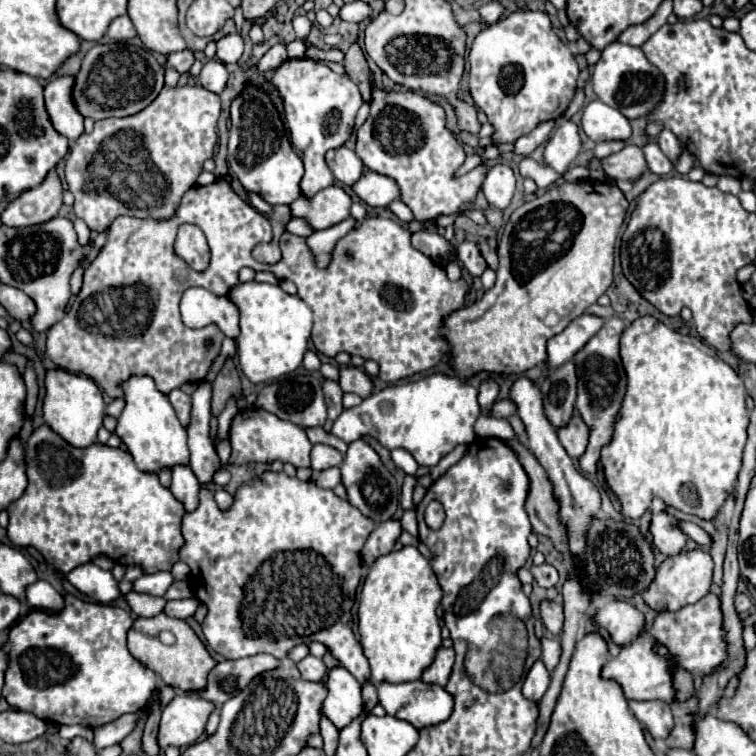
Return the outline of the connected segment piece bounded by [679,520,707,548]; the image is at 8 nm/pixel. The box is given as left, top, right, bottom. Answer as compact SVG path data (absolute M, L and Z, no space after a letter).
M679 520L679 528L697 544L701 544L703 548L707 548L707 532L701 530L697 524L691 524L691 522L685 522L685 520Z

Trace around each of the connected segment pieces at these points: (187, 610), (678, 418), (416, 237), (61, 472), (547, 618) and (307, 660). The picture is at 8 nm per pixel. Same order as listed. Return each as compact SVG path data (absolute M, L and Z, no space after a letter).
M187 598L187 600L173 600L173 602L167 602L163 612L165 612L167 616L185 620L185 618L193 616L195 608L197 608L197 600L195 600L195 598Z
M653 316L637 318L631 324L631 328L627 328L623 332L621 360L623 360L623 368L627 372L627 394L625 394L625 400L623 400L623 406L621 406L621 412L619 412L619 418L615 424L613 440L609 446L605 446L601 450L601 464L603 464L603 472L605 472L609 488L615 492L615 496L619 498L619 502L623 506L623 514L627 518L641 518L645 514L645 510L651 506L651 498L659 496L671 508L677 508L685 514L699 516L703 520L713 520L717 516L717 512L721 510L721 506L727 502L727 498L735 492L737 476L741 470L741 456L743 456L743 448L745 448L745 440L747 440L747 426L749 426L749 412L745 408L747 392L745 392L743 380L737 376L737 372L729 364L725 364L719 356L715 356L715 350L711 346L707 346L701 338L683 336L683 334L667 328Z
M413 232L411 234L411 244L413 248L421 250L423 254L431 256L431 254L439 254L439 256L451 256L451 260L457 260L457 256L453 254L453 244L447 242L443 236L439 234L431 234L431 232Z
M41 424L33 430L25 444L25 464L29 486L17 504L7 508L7 538L13 546L37 548L41 556L63 574L69 574L73 568L91 562L97 556L109 556L123 566L143 566L147 574L169 570L171 564L177 562L179 546L183 546L179 522L185 510L179 506L173 494L161 486L155 474L143 474L137 470L131 454L125 450L109 448L105 444L75 448L55 434L47 424Z
M541 602L541 618L545 628L553 634L559 636L563 632L563 604L557 602Z
M305 656L301 662L297 662L297 668L301 676L309 682L321 682L327 674L327 666L323 664L321 658L315 658L315 656Z

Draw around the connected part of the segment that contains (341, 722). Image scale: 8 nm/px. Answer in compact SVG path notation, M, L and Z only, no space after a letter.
M337 666L327 676L327 698L323 702L323 714L337 726L345 728L357 718L363 710L361 702L361 684L357 678L343 666Z

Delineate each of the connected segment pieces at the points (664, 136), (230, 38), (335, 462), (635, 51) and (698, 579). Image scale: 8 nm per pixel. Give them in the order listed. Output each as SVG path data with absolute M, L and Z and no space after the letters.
M663 130L663 132L659 134L657 142L659 142L659 146L661 146L663 154L665 154L673 164L677 164L679 156L681 156L681 152L683 152L683 148L681 148L681 144L679 144L677 136L675 136L671 130Z
M227 34L217 42L217 58L221 62L237 62L243 54L243 38L241 34Z
M315 444L311 450L311 468L313 470L325 470L331 466L341 466L343 456L327 444Z
M613 42L601 54L601 60L593 68L593 90L601 102L617 108L625 118L645 118L649 116L665 94L665 78L663 74L645 58L643 50L637 46Z
M683 550L681 554L665 558L661 562L661 566L655 572L653 582L641 594L643 602L649 608L653 608L655 612L675 612L675 610L681 610L681 608L685 608L689 604L695 604L705 594L709 594L711 574L713 574L713 562L711 562L711 556L707 552L703 552L703 550L691 550L691 552Z

